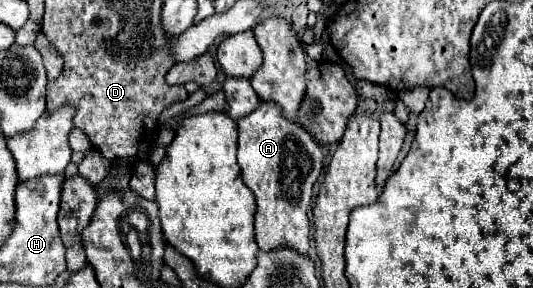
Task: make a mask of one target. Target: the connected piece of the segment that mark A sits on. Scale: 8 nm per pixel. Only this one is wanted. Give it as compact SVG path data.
M261 100L259 106L237 120L239 126L239 150L237 162L243 172L243 182L253 190L257 200L255 210L255 242L259 250L273 250L279 246L297 248L297 252L307 254L309 250L309 216L307 210L313 202L313 188L323 172L323 152L315 140L303 132L303 128L283 116L283 110L275 102Z

